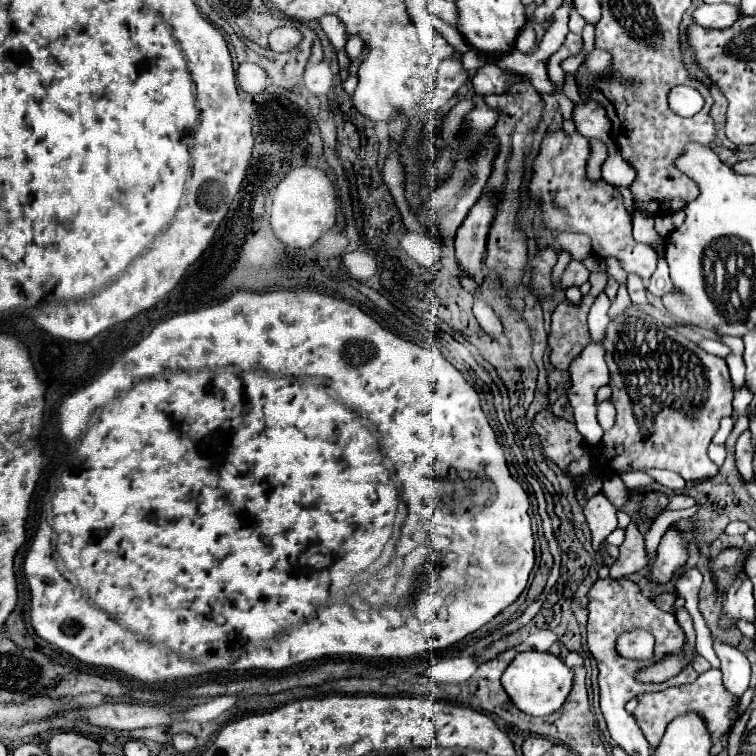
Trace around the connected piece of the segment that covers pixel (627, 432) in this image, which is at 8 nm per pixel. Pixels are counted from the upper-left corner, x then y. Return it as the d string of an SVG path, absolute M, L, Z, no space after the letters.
M630 306L626 314L610 322L606 340L602 344L606 348L606 360L612 374L612 402L618 414L614 428L604 432L602 442L598 446L590 446L594 452L598 452L596 456L595 453L589 453L596 464L596 474L608 478L644 468L664 468L678 472L688 482L714 476L718 466L708 458L706 448L718 430L718 422L726 416L732 416L734 396L724 358L704 352L694 342L650 318L636 306Z

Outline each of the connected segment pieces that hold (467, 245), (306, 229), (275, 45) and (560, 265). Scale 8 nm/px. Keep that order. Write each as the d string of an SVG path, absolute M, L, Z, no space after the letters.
M490 196L482 198L470 208L466 220L456 230L456 260L478 280L478 268L482 268L482 254L486 250L486 236L496 216L496 204Z
M298 166L292 168L282 182L278 184L276 192L274 192L274 202L272 202L272 214L270 214L270 226L276 234L276 238L290 246L290 248L310 248L316 244L316 240L324 234L324 230L330 230L336 224L336 188L332 184L332 180L328 178L326 172L322 172L320 168L312 168L312 166Z
M292 26L276 28L270 34L270 48L274 52L288 52L288 50L296 48L300 42L302 42L302 32Z
M561 251L558 256L558 261L553 268L552 271L552 281L553 283L558 283L560 281L560 277L565 270L566 266L569 264L571 260L571 255L566 251Z

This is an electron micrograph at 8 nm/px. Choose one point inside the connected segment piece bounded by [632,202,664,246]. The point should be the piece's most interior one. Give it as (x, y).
(644, 232)

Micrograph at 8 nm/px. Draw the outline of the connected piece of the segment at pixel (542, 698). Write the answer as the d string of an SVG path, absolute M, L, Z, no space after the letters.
M538 650L520 652L502 674L502 686L506 694L522 712L530 716L548 716L556 712L564 704L572 688L572 680L574 680L574 672L558 656Z

